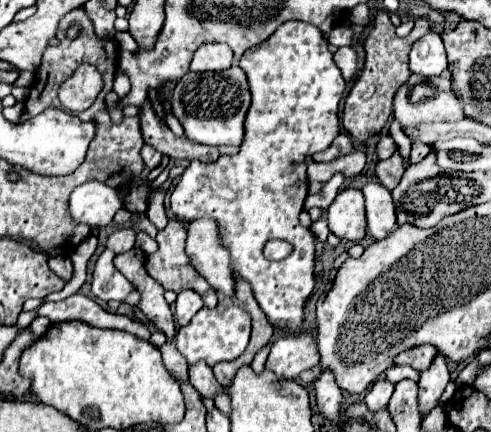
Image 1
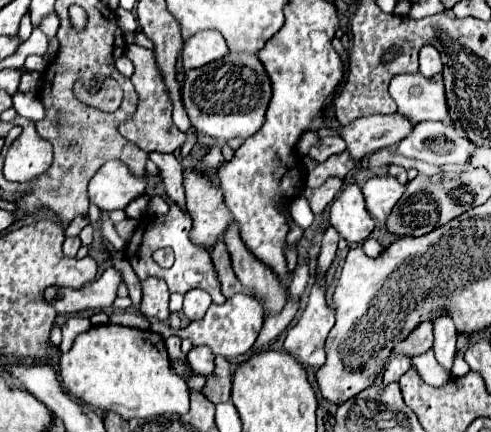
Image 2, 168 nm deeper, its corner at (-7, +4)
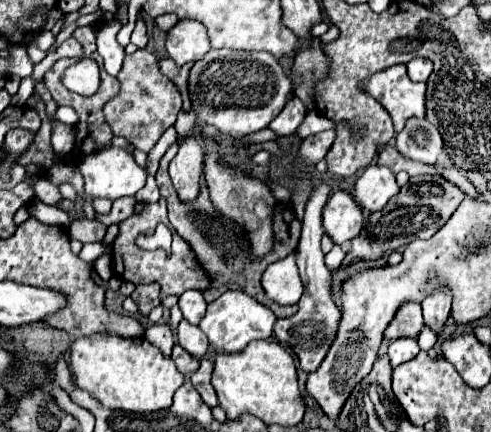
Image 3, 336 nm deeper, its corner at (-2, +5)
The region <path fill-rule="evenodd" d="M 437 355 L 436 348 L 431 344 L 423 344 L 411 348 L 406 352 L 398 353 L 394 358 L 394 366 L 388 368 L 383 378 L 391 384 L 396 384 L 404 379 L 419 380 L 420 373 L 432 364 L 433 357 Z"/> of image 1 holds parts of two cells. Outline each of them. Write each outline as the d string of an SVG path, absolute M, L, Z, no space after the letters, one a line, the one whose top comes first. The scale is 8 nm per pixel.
M423 344L417 348L411 348L406 352L398 353L394 358L394 364L397 366L411 366L418 373L424 372L432 364L433 357L437 355L436 348L431 344Z
M394 365L386 370L383 378L389 380L391 384L396 384L404 379L419 380L420 373L411 368L411 366L397 366Z

